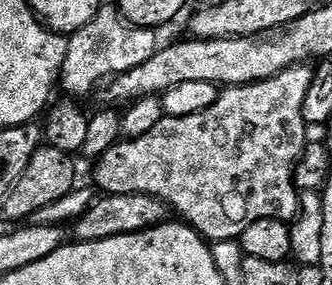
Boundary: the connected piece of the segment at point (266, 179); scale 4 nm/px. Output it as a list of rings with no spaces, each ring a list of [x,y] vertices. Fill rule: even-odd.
[[[308,65],[292,66],[283,72],[279,72],[274,78],[268,78],[262,82],[252,82],[246,86],[231,86],[222,89],[217,95],[217,102],[211,104],[211,108],[207,108],[198,114],[179,116],[178,118],[168,116],[161,118],[159,124],[155,124],[155,128],[151,128],[151,132],[143,132],[143,136],[138,138],[125,138],[120,142],[116,142],[111,149],[103,152],[101,158],[96,159],[95,166],[97,166],[97,171],[93,174],[94,180],[97,181],[98,187],[96,186],[96,189],[98,191],[101,189],[100,193],[102,195],[146,194],[147,196],[155,196],[172,211],[177,213],[178,210],[182,214],[180,217],[188,225],[192,226],[202,238],[213,244],[216,244],[216,242],[229,242],[232,238],[233,241],[240,239],[242,232],[250,224],[255,224],[255,220],[278,218],[280,222],[292,223],[294,221],[293,217],[301,210],[302,195],[297,189],[293,173],[297,170],[297,162],[301,159],[301,154],[305,151],[307,145],[307,137],[305,138],[307,123],[301,109],[303,108],[303,100],[307,100],[307,88],[311,88],[312,79],[313,70]]]

